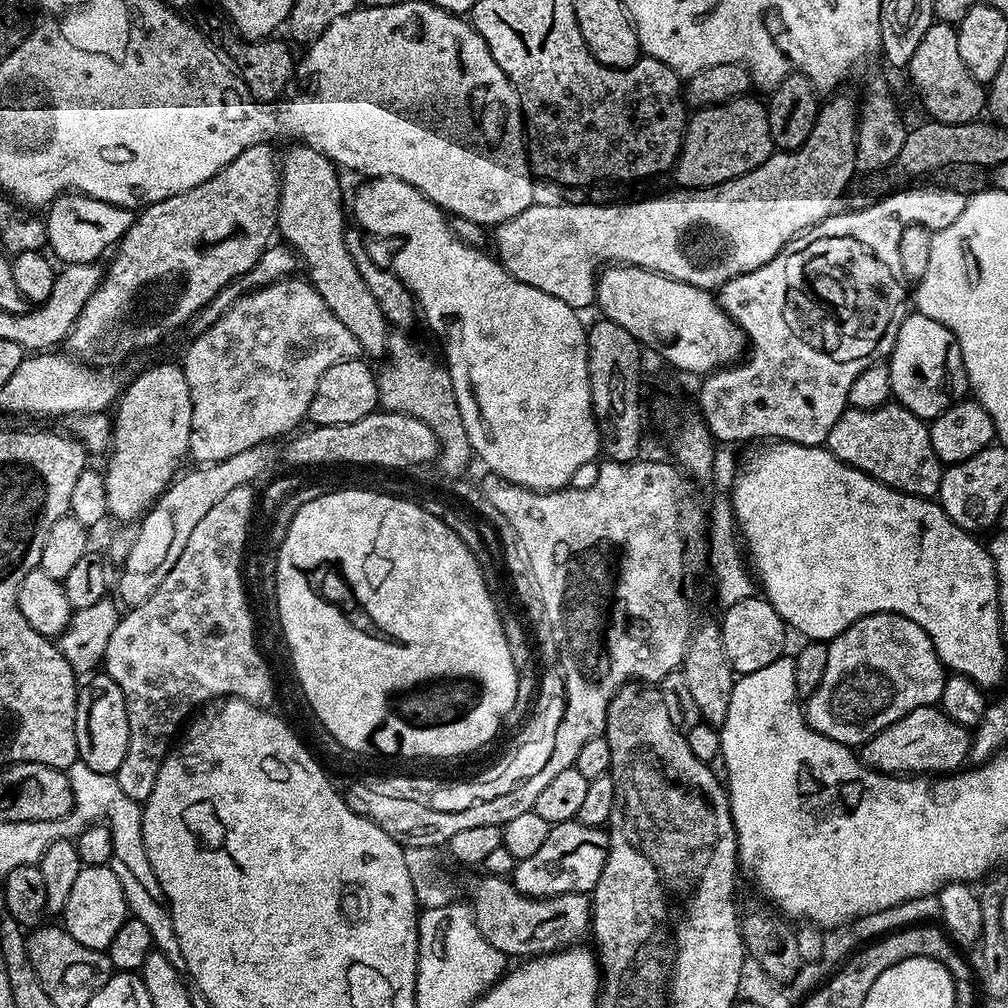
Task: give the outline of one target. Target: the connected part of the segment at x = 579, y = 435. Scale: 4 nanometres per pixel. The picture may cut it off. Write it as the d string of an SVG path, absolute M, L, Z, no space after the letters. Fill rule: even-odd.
M377 176L363 181L364 185L350 196L350 212L356 215L356 220L361 224L359 227L365 233L372 236L401 236L404 245L400 248L400 253L390 261L390 267L395 272L396 277L409 288L422 313L422 320L428 323L428 328L444 343L444 356L446 367L452 384L456 390L456 401L458 410L462 414L462 422L468 431L468 437L472 443L472 451L488 467L489 473L506 478L523 488L532 488L535 492L555 492L556 489L565 487L568 480L583 464L588 464L597 455L601 455L600 431L596 425L596 415L592 412L592 387L588 377L588 333L586 324L579 320L577 309L566 306L562 298L554 298L554 294L542 294L534 286L526 282L518 282L507 272L499 259L493 255L487 256L480 252L479 247L464 244L452 233L451 223L446 219L444 209L438 207L432 200L421 196L419 190L410 186L410 182L402 182L398 178L389 176Z

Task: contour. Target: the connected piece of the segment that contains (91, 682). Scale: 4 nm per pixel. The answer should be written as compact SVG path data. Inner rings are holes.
M92 674L88 680L79 685L76 694L76 745L78 746L79 763L90 766L90 770L98 770L98 774L114 774L118 766L122 766L122 758L126 758L126 746L130 742L130 722L126 710L124 692L106 674Z

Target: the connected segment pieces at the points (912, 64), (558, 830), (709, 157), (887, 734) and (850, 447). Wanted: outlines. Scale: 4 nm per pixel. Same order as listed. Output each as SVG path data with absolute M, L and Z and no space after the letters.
M933 22L930 30L922 34L922 42L918 42L918 50L914 50L914 58L910 58L906 72L912 75L920 104L931 119L947 124L969 124L985 115L985 85L970 78L970 70L966 70L958 55L958 34L953 25Z
M578 819L567 820L552 825L550 834L546 834L546 843L531 858L517 860L516 869L510 873L512 884L524 896L543 898L545 896L561 896L571 892L591 893L598 878L602 878L602 870L608 857L608 833L603 827L584 825Z
M737 98L729 100L727 104L714 104L706 108L695 109L687 117L684 129L684 144L680 148L674 165L676 180L681 189L712 188L727 180L733 180L739 176L745 176L750 170L762 166L772 156L774 145L770 138L770 122L768 121L768 109L763 103L749 98Z
M939 707L919 708L871 736L862 746L862 759L877 772L951 774L965 763L964 759L969 759L972 737L973 733L965 725L954 722Z
M889 402L870 410L851 406L845 408L838 418L838 422L834 422L834 426L830 430L826 447L842 462L870 474L874 479L882 481L883 484L889 484L899 492L905 492L911 496L932 498L940 491L944 468L938 454L934 454L934 446L930 446L928 424L910 410L903 408L899 402Z

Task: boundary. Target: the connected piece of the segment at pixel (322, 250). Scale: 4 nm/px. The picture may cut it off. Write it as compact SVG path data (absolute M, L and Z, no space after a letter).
M296 142L285 148L288 149L284 156L282 152L278 164L280 205L276 226L279 239L302 261L302 268L308 271L308 283L324 299L326 306L330 306L334 318L338 318L338 322L358 338L363 355L383 357L388 350L390 325L382 314L382 306L378 306L374 294L370 294L366 282L362 282L350 250L346 250L346 196L340 193L341 173L330 158L309 144Z

